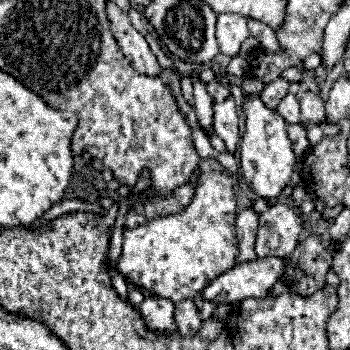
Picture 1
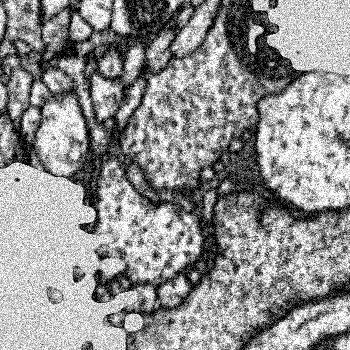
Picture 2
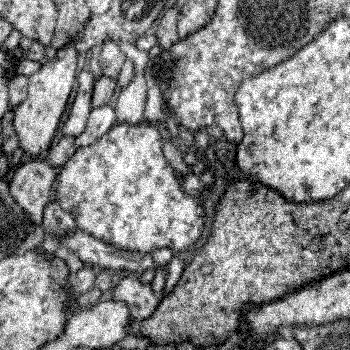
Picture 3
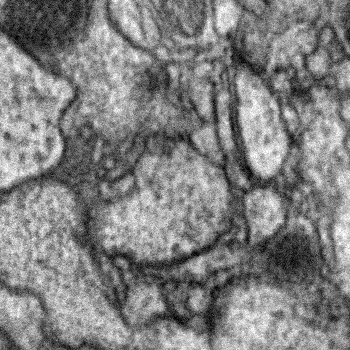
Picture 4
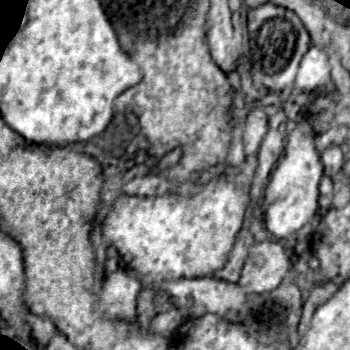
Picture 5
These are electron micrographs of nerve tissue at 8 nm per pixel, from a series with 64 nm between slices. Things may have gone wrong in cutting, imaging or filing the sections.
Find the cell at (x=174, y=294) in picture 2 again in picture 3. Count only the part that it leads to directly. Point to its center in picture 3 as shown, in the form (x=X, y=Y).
(x=142, y=303)

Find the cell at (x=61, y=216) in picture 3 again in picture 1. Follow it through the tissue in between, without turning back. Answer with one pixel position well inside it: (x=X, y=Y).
(x=247, y=223)

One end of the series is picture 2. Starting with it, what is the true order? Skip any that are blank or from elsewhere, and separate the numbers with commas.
2, 1, 5, 4, 3

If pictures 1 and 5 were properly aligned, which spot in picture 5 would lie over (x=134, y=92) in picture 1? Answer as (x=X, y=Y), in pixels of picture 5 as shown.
(x=202, y=77)

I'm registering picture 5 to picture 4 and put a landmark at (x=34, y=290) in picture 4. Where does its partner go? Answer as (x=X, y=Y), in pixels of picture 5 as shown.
(x=20, y=243)

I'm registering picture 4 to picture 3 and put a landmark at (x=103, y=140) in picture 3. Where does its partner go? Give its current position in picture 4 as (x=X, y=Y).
(x=197, y=157)

